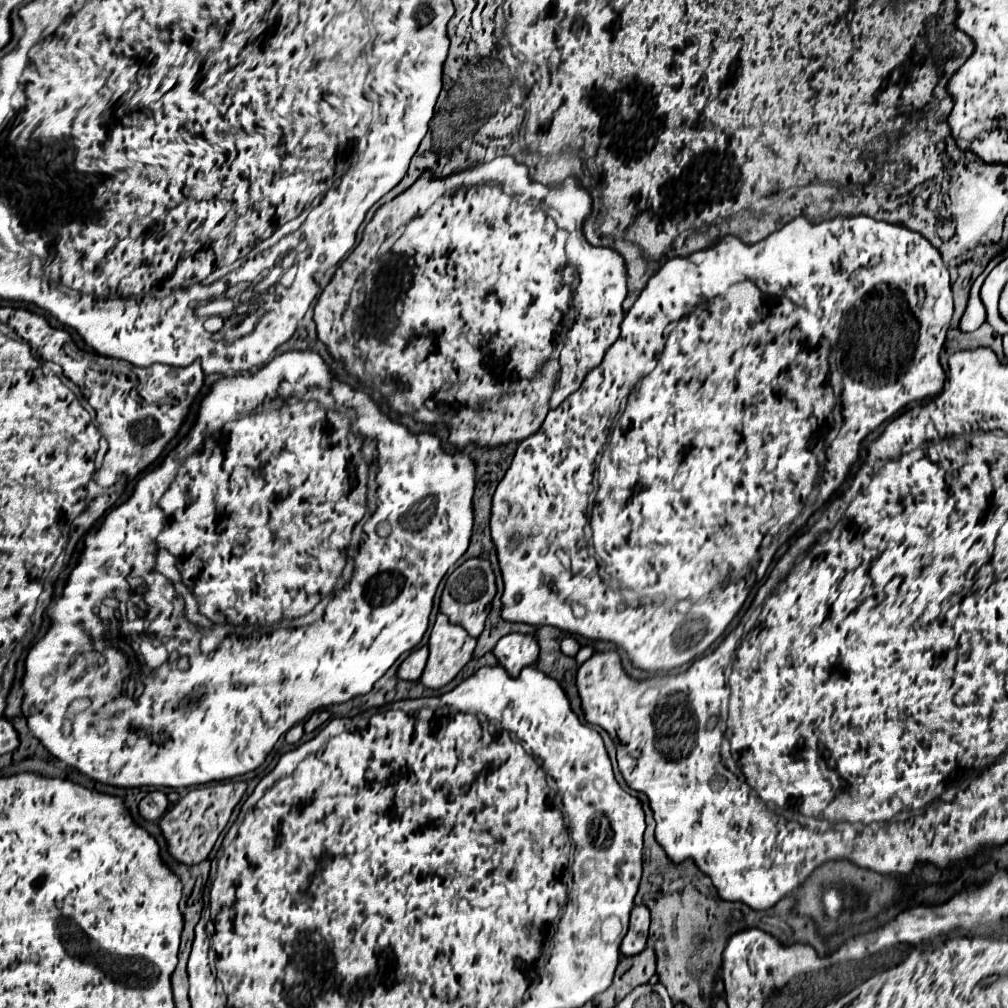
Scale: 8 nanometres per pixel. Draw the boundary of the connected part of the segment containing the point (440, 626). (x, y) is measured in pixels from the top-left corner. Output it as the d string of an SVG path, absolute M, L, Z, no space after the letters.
M438 614L428 640L428 664L420 682L432 690L442 688L468 664L474 646L476 638L472 638L462 626L450 624L444 614Z

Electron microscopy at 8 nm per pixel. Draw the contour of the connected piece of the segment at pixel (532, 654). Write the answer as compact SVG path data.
M508 634L498 640L496 648L492 650L498 662L506 668L508 674L518 676L524 666L530 666L538 658L538 644L534 636L528 634Z

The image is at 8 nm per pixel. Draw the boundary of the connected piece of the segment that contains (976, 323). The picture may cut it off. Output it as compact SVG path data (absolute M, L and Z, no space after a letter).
M992 262L986 266L986 270L972 284L970 302L968 302L968 308L966 308L966 312L964 312L962 320L960 320L960 330L962 332L974 332L986 320L986 310L984 310L984 304L982 304L982 298L980 298L980 288L982 288L982 284L984 284L990 268L992 268Z

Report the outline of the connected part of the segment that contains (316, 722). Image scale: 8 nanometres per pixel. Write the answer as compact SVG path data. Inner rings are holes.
M326 710L314 712L314 714L308 718L308 722L304 724L304 732L314 732L314 730L320 728L324 722L328 722L328 718L330 718L330 714L328 714Z

